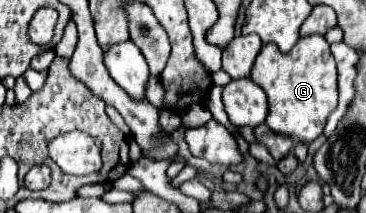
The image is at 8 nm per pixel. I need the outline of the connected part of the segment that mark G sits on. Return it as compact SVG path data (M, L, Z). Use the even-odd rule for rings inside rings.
M305 36L287 54L279 52L275 44L263 44L259 58L251 70L251 80L257 82L269 98L267 126L309 144L315 140L337 106L337 70L335 58L331 58L329 42L325 36Z

